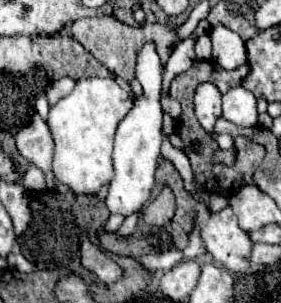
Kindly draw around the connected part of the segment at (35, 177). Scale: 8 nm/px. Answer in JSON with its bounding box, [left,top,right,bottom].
[23,165,47,193]

